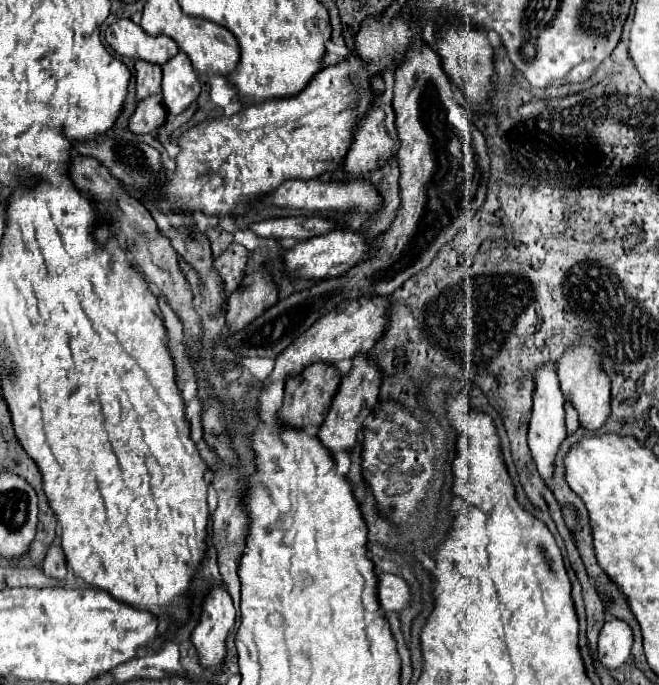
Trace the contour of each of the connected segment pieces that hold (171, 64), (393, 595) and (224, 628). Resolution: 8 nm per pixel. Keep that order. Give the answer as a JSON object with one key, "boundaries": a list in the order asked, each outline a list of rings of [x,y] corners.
{"boundaries":[[[[177,53],[177,57],[169,59],[163,65],[163,81],[161,95],[163,105],[171,115],[179,115],[185,111],[199,95],[201,83],[195,69],[189,65],[189,57]]],[[[379,575],[379,603],[383,611],[401,613],[411,605],[411,587],[399,575]]],[[[215,583],[201,603],[201,617],[191,633],[203,667],[219,669],[225,659],[225,639],[235,623],[235,607],[223,583]]]]}

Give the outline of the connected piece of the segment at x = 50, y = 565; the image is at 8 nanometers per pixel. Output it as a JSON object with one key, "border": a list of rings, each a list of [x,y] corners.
{"border":[[[55,537],[55,541],[51,543],[45,559],[43,559],[43,571],[47,577],[53,579],[65,579],[67,575],[67,561],[65,561],[65,553],[59,545],[59,539]]]}

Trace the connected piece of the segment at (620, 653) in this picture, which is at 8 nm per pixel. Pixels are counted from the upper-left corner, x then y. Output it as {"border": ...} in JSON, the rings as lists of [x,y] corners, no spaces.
{"border":[[[609,619],[599,633],[599,661],[607,669],[617,669],[631,655],[631,645],[631,627],[621,619]]]}

